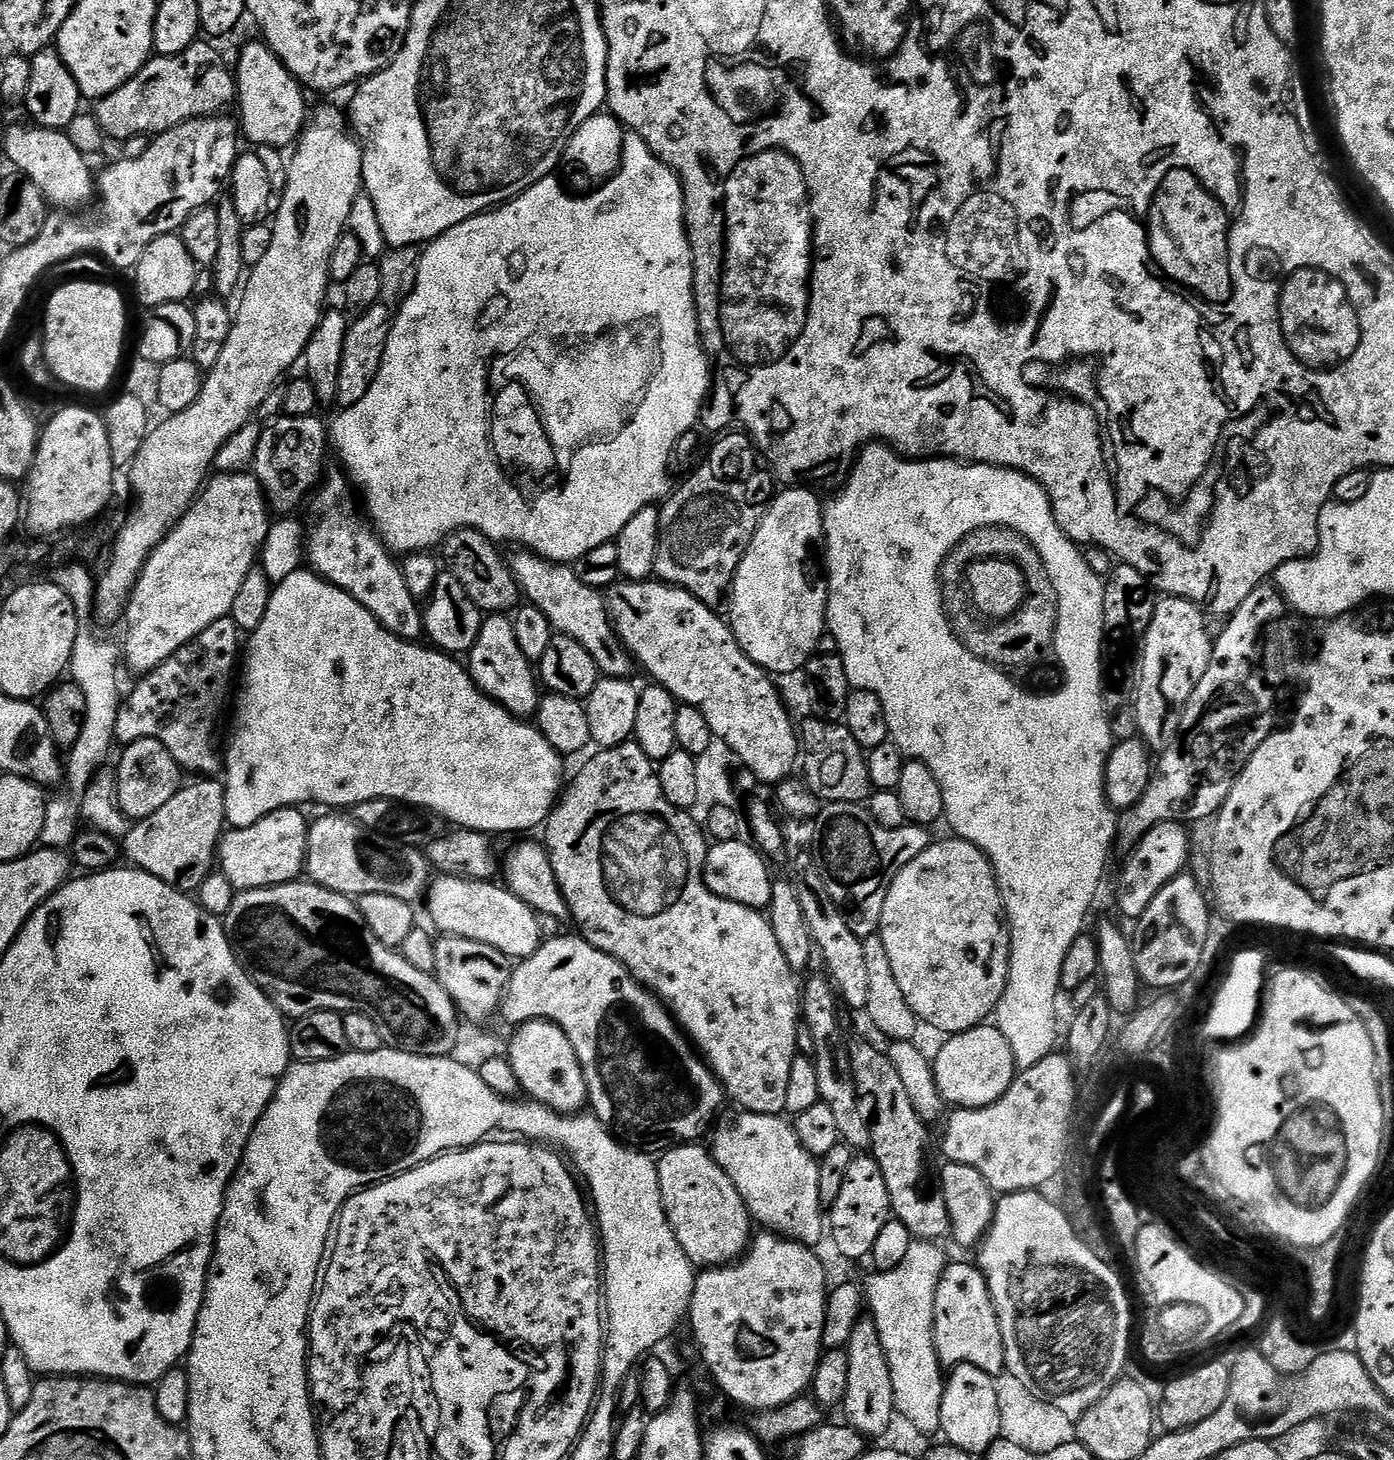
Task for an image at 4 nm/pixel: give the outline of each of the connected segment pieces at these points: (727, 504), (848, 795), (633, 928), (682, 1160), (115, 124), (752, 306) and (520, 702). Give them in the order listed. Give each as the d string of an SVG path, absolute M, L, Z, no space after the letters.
M739 435L720 438L725 440L717 442L704 465L660 508L655 575L665 584L684 588L709 606L716 606L729 595L732 579L762 519L761 509L752 505L760 488L756 481L758 456L751 436Z
M816 717L800 724L803 748L804 782L811 793L823 803L861 803L871 793L869 768L865 751L855 741L847 725Z
M634 742L619 744L613 748L605 748L595 753L597 756L571 780L563 789L556 802L556 807L543 825L542 843L548 850L548 857L554 866L554 878L558 878L558 886L568 903L568 914L571 923L576 923L575 931L584 937L590 946L602 950L602 954L610 954L610 958L618 958L622 966L639 984L643 984L657 996L665 1008L672 1013L673 1020L680 1025L685 1036L698 1049L709 1068L724 1086L727 1099L732 1100L743 1111L757 1112L767 1116L778 1116L786 1106L786 1089L790 1083L790 1066L794 1066L796 1051L796 1028L802 1023L802 988L796 984L797 973L786 962L782 949L778 947L778 938L774 938L772 923L763 911L747 908L738 902L730 902L726 898L718 898L706 886L704 867L708 857L709 841L703 827L696 825L691 811L676 808L666 802L666 794L662 794L660 774L657 765Z
M689 1142L669 1147L661 1155L665 1156L659 1157L656 1169L662 1206L682 1250L693 1265L707 1270L733 1263L748 1251L754 1235L754 1221L726 1170L718 1166L707 1147L700 1146Z
M197 42L189 46L182 54L173 56L153 55L147 64L130 77L118 90L106 94L95 101L96 124L112 140L123 142L135 136L148 136L169 132L188 120L199 120L201 116L215 116L223 113L237 103L236 78L231 67L224 65L224 60L208 44Z
M773 150L759 152L753 156L739 161L729 171L728 179L724 181L724 203L722 216L726 221L726 239L724 242L724 271L722 273L722 286L720 287L720 334L723 347L740 364L745 364L745 369L760 368L763 364L773 364L790 351L794 341L802 334L808 317L808 298L810 295L810 273L812 271L812 210L808 207L808 187L806 178L798 166L798 162L788 152Z
M511 615L484 616L482 626L478 630L478 642L474 642L472 651L467 653L466 667L471 672L476 687L485 692L491 700L501 704L511 716L535 717L542 699L542 688L538 683L533 661L528 660L518 647L518 637L514 635Z

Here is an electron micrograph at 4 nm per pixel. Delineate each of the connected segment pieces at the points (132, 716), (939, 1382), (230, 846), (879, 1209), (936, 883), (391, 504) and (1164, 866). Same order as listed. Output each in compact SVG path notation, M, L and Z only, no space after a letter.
M231 615L223 616L218 622L214 622L214 626L210 626L206 630L202 630L202 634L198 634L198 638L194 638L190 642L186 642L186 646L182 646L174 654L170 654L170 658L166 658L166 662L162 662L162 666L158 666L152 672L145 672L139 677L140 680L136 684L136 689L132 693L123 697L120 709L118 710L118 722L116 723L116 740L121 745L132 744L138 742L139 739L157 739L162 742L163 746L169 750L170 754L173 755L174 759L180 764L181 768L185 773L190 772L200 778L212 778L217 775L216 771L221 771L222 768L222 752L216 749L216 731L220 728L220 719L224 716L224 707L229 707L230 697L234 692L234 684L232 688L232 675L237 675L238 672L238 657L242 652L242 633L237 628L236 623L233 622Z
M913 1239L912 1244L906 1251L906 1258L903 1258L902 1262L889 1272L875 1273L875 1277L872 1280L872 1285L867 1285L866 1288L866 1304L870 1309L871 1319L876 1321L878 1326L878 1334L882 1338L882 1350L886 1350L886 1362L890 1366L890 1382L894 1386L894 1398L896 1399L896 1412L899 1415L904 1415L914 1427L920 1432L934 1432L934 1434L940 1432L940 1411L942 1410L942 1398L944 1397L944 1385L945 1381L942 1379L942 1365L938 1354L936 1353L936 1347L934 1346L934 1298L936 1297L936 1291L938 1290L938 1282L940 1281L940 1275L944 1273L946 1267L946 1259L944 1260L944 1252L940 1249L939 1243L930 1240Z
M299 807L283 808L266 818L262 818L254 826L245 828L232 828L225 831L220 838L218 849L218 868L231 882L236 890L246 888L269 888L279 884L291 884L301 879L308 862L308 829L309 821L304 821L304 816Z
M857 1155L850 1162L850 1170L846 1170L846 1182L842 1182L838 1198L830 1206L830 1240L832 1236L837 1250L848 1260L871 1257L878 1234L892 1215L890 1194L878 1162L871 1155Z
M959 838L951 839L940 840L937 844L936 841L929 843L928 848L922 850L922 854L918 854L918 858L914 858L914 862L910 862L897 874L886 894L879 930L898 989L902 990L902 996L909 1004L910 1010L915 1014L921 1025L926 1026L926 1024L929 1024L930 1027L944 1032L943 1034L955 1034L965 1032L971 1028L979 1028L995 1013L998 1002L1006 990L1008 959L1012 956L1012 938L1004 914L1004 903L1000 897L1000 887L996 881L996 871L993 870L991 862L986 858L986 854L982 854L982 850L978 850L978 846Z
M631 134L624 137L624 149L621 150L620 166L607 182L601 183L597 192L592 192L589 196L567 196L562 185L556 181L555 175L547 176L539 180L534 186L530 186L521 196L515 196L489 211L481 212L479 216L471 216L466 222L458 222L446 234L439 236L437 240L431 241L421 251L419 264L417 266L417 282L413 286L412 292L395 309L392 329L386 342L386 350L382 354L382 366L370 386L366 390L366 398L362 402L354 402L354 406L343 409L333 424L330 424L330 448L341 460L343 471L349 481L354 485L355 491L364 495L364 504L368 507L366 511L367 519L381 543L393 554L411 554L413 552L426 552L443 545L445 538L451 532L457 532L459 528L472 528L475 532L480 532L488 540L504 544L516 544L521 549L535 552L537 556L552 560L556 564L571 565L573 561L582 558L583 555L590 553L603 544L611 544L620 531L638 514L638 510L651 508L659 505L661 501L669 495L668 488L668 467L672 464L672 451L676 448L676 443L691 430L702 416L702 409L705 400L710 396L710 383L708 384L708 360L709 353L704 350L704 340L698 330L698 318L696 317L696 307L694 306L694 278L696 270L692 267L692 251L688 245L688 229L684 226L684 191L680 185L680 177L658 159L652 153L652 148L646 146L646 142L640 136Z
M1163 820L1161 824L1154 825L1145 836L1140 837L1138 843L1131 849L1132 854L1120 872L1120 885L1116 888L1116 904L1129 922L1135 922L1142 914L1146 914L1150 902L1154 902L1154 894L1158 894L1162 886L1166 886L1175 876L1185 871L1184 863L1188 860L1188 832L1184 828L1187 827L1183 823Z

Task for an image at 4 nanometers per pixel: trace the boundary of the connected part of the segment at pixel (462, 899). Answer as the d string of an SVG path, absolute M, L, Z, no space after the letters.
M437 875L428 885L428 916L445 936L470 938L494 946L502 955L519 962L540 948L541 917L507 887L486 880L463 880L457 876Z

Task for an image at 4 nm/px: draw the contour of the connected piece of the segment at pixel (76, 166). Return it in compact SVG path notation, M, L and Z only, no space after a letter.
M27 123L16 124L4 136L4 152L8 155L8 160L13 164L15 171L22 176L29 176L42 190L44 197L48 199L49 205L56 210L80 210L83 204L88 204L94 200L94 172L88 165L86 157L80 153L80 148L68 137L69 133L55 128L41 128L39 126L29 126Z

